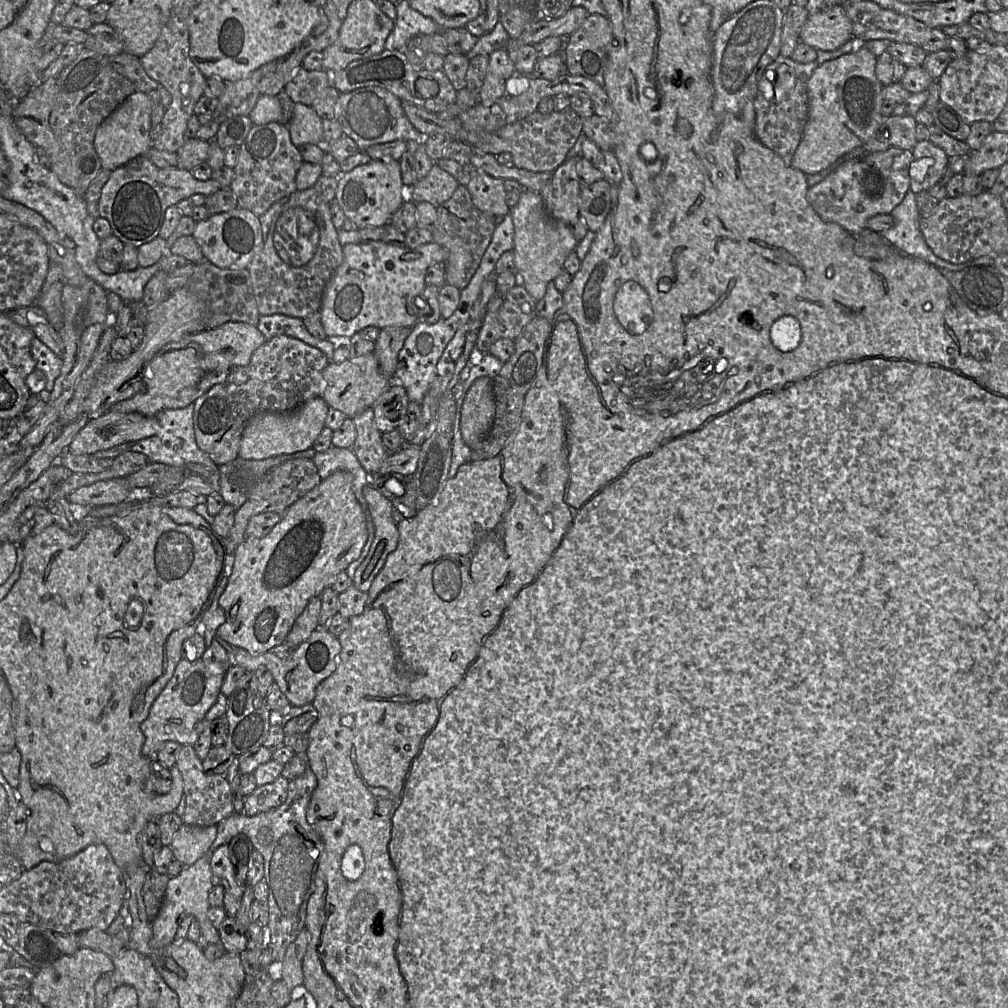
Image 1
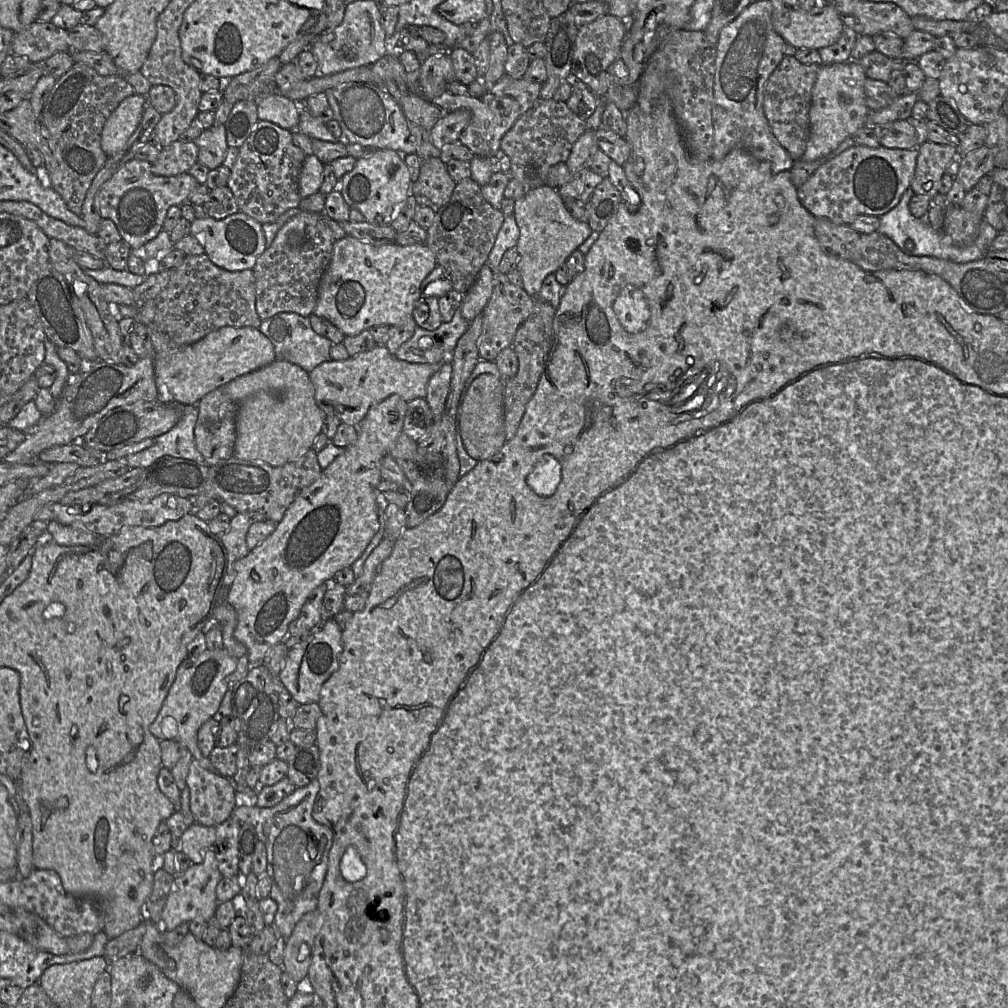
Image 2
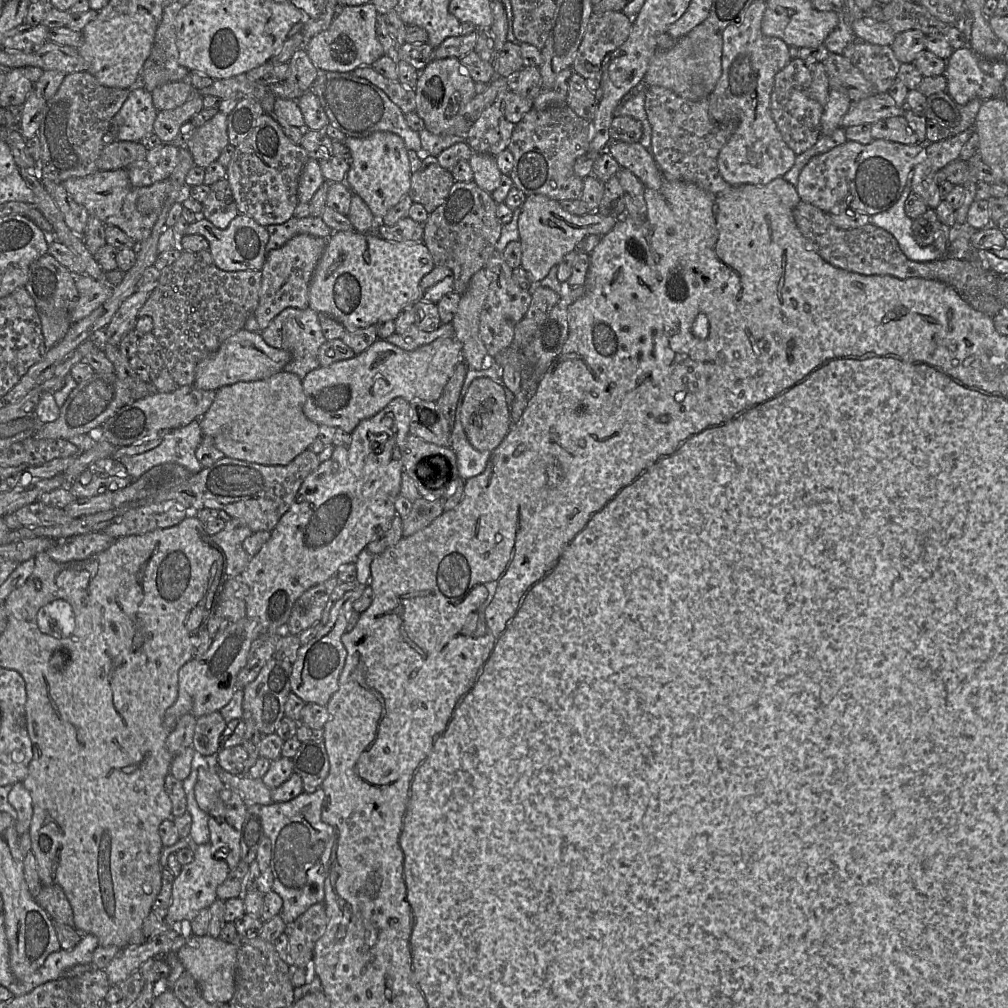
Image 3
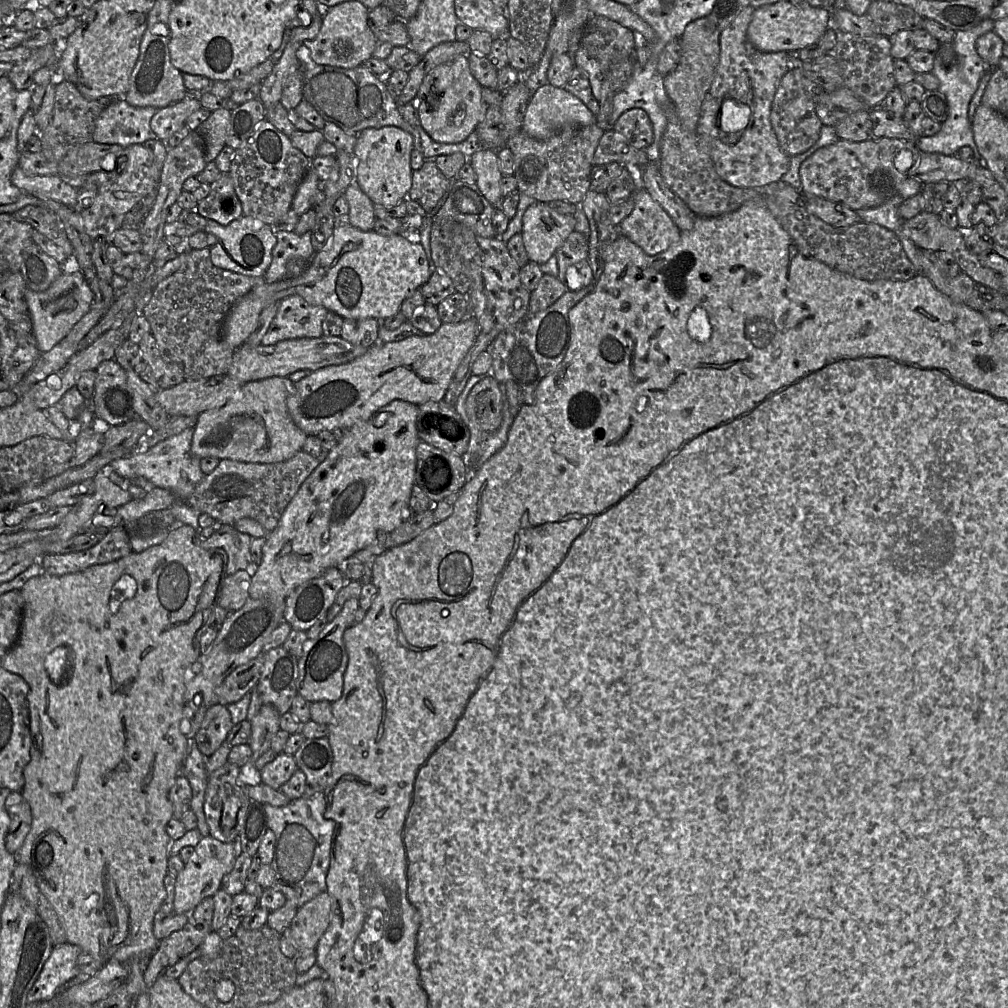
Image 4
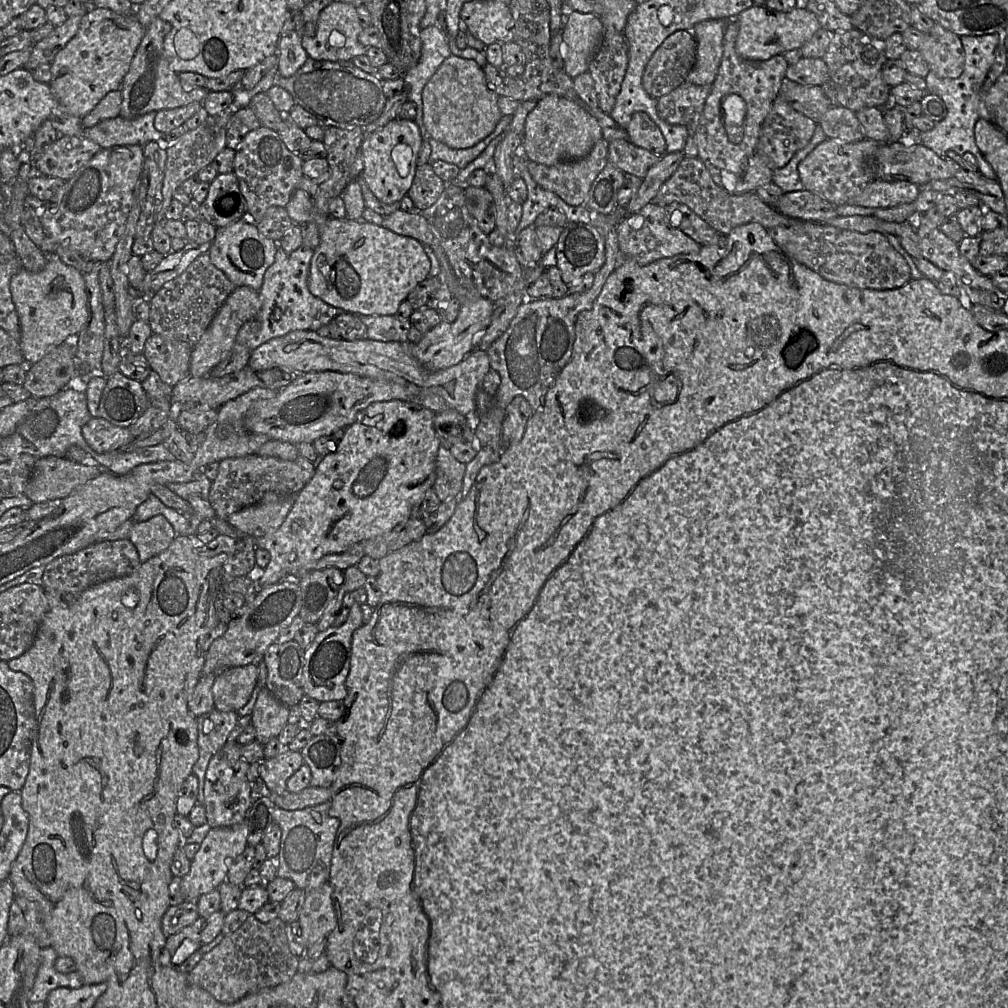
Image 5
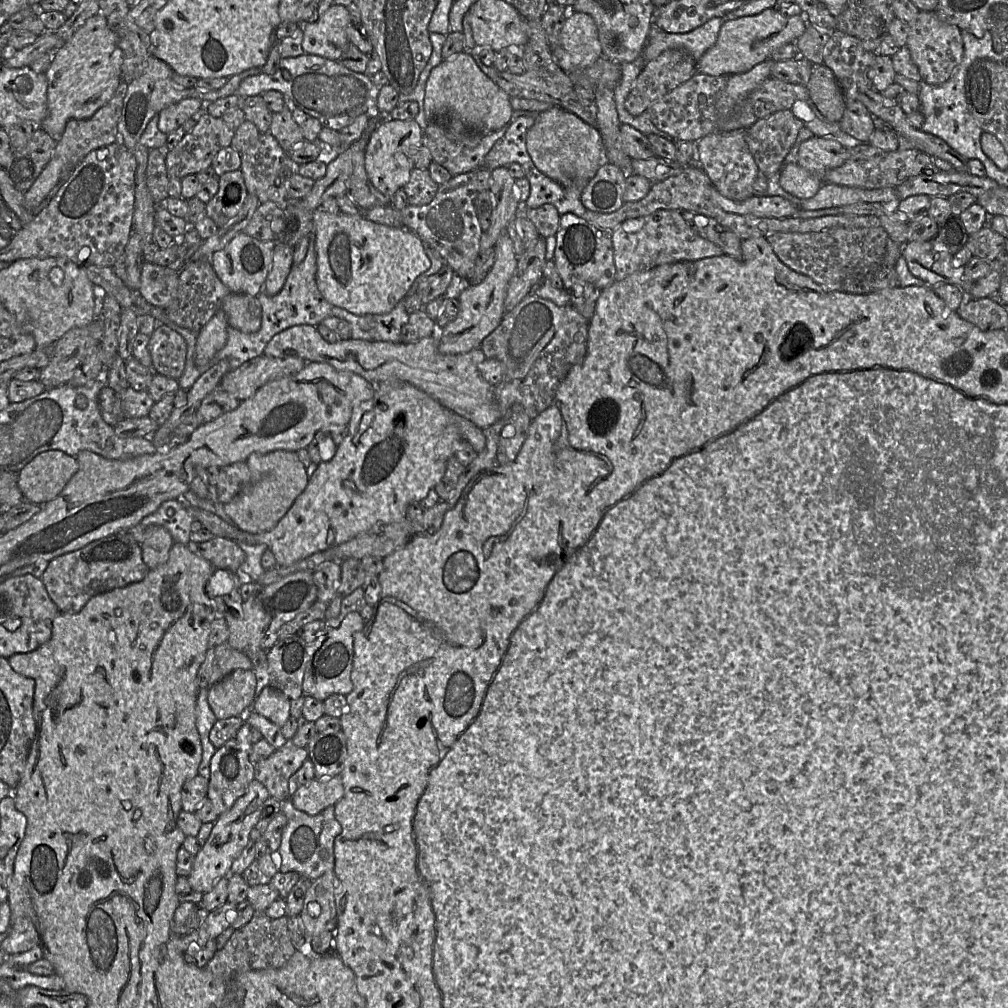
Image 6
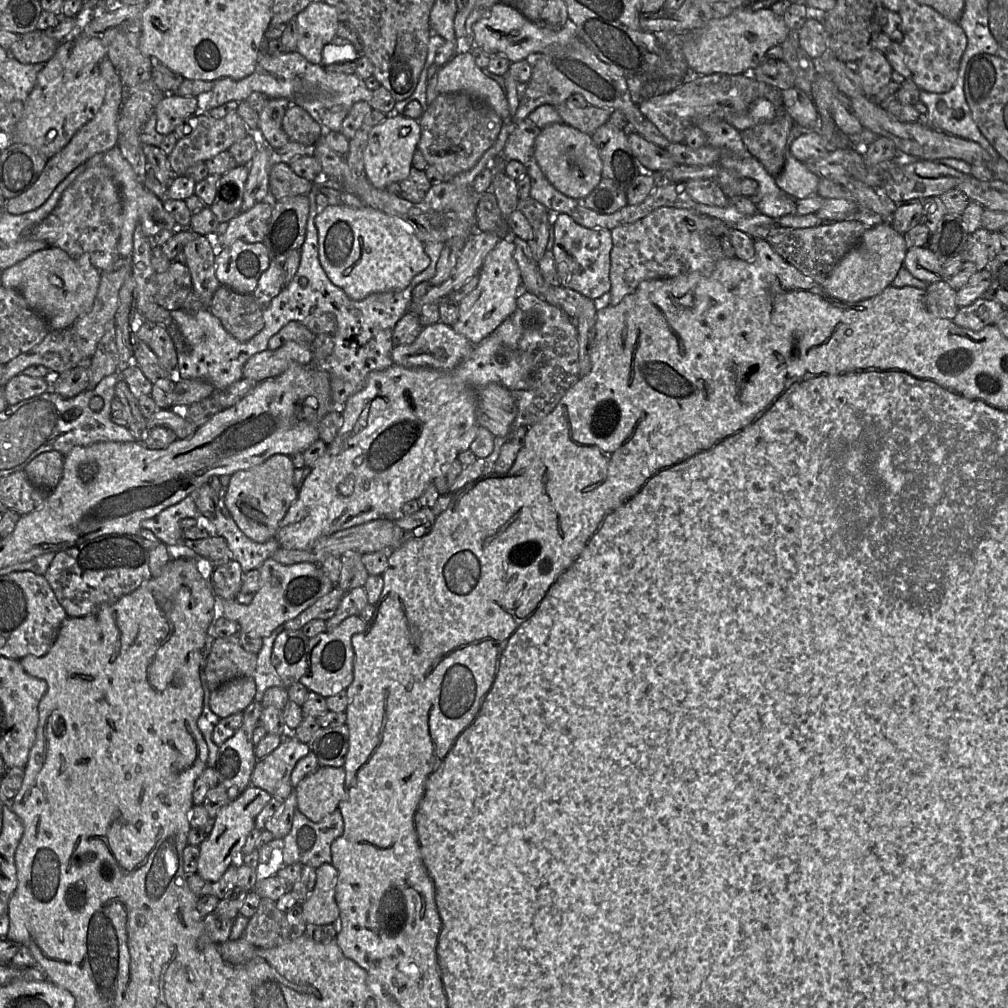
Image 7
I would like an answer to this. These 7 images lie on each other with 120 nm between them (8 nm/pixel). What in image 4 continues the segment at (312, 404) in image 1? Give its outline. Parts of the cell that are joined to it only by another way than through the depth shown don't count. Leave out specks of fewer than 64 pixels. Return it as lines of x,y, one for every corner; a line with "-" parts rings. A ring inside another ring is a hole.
271,377
243,384
223,406
198,415
191,453
200,459
215,457
250,463
277,463
293,457
302,450
308,436
294,423
287,409
286,400
293,387
294,383
288,377

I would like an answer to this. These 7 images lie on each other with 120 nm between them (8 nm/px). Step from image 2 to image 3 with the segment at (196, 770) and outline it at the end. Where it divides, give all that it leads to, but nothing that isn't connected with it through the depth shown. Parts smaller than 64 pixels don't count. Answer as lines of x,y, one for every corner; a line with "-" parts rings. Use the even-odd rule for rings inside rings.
216,755
200,758
200,761
202,765
197,770
194,795
199,808
209,814
225,785
216,773
218,767

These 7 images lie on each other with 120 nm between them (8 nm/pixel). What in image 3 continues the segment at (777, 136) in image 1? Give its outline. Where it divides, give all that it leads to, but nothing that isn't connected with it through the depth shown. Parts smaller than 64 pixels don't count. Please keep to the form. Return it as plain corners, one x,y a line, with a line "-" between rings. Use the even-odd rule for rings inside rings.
791,59
774,79
770,108
773,120
788,147
802,154
821,136
821,117
829,96
828,76
822,62
808,63

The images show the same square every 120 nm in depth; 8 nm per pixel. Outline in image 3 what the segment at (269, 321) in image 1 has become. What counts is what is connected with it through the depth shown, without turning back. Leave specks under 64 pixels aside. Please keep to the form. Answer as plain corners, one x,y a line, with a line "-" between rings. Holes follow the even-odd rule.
292,307
284,309
270,322
266,329
261,331
261,335
271,347
291,353
292,359
284,367
284,371
294,373
303,379
310,371
320,367
318,352
327,340
318,320
318,312
310,307
307,309

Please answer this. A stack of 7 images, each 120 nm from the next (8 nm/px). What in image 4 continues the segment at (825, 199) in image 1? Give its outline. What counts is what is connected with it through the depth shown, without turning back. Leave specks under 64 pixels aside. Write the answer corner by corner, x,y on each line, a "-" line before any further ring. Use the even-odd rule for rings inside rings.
893,138
863,142
838,140
815,151
800,166
802,195
814,195
858,211
877,207
898,195
908,171
918,167
921,151
914,141

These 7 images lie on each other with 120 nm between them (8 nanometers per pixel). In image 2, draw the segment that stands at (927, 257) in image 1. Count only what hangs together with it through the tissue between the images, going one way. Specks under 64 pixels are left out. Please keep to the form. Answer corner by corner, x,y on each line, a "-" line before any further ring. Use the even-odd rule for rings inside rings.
911,187
903,194
899,203
886,214
880,216
878,232
888,236
903,252
912,256
928,256
954,263
967,263
985,258
987,252
991,250
991,244
998,232
986,221
982,220
979,233
968,247
957,247
953,244
950,236
943,231
934,230
926,219
915,218
909,209
909,202
915,195

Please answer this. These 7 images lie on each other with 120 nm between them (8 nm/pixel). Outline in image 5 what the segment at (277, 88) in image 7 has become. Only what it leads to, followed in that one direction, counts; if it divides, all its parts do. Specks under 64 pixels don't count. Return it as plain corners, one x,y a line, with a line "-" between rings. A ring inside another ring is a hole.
307,57
292,76
285,78
277,74
274,85
289,92
294,104
314,115
324,128
364,128
379,117
388,100
383,92
383,81
377,75
356,67
352,61
315,60

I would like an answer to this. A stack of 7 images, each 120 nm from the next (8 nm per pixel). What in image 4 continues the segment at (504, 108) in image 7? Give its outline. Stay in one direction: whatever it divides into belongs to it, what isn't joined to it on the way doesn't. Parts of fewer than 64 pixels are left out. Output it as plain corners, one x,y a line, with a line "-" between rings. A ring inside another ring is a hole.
457,56
438,65
424,78
417,93
420,125
436,142
464,141
483,121
489,107
482,99
481,89
470,71
468,56

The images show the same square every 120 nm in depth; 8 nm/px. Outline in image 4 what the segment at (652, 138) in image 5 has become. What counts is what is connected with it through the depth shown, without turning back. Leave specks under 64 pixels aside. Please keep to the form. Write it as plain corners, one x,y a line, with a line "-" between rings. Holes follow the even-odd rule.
640,108
625,111
612,128
622,134
630,146
637,149
645,149
654,140
652,122
648,114

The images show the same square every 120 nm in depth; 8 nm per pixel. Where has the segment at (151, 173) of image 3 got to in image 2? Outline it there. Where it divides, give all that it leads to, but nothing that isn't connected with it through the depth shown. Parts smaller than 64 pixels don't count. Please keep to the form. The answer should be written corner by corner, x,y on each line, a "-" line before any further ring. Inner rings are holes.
175,141
161,148
158,159
151,164
151,171
156,176
175,176
188,173
198,162
198,147
194,142

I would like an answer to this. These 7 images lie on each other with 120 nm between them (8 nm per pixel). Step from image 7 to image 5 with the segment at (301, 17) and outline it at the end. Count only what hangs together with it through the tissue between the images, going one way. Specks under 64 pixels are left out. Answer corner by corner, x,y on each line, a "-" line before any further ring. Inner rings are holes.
333,1
320,13
315,35
302,38
302,46
308,57
315,60
351,61
367,53
367,48
358,40
362,29
357,10
352,4

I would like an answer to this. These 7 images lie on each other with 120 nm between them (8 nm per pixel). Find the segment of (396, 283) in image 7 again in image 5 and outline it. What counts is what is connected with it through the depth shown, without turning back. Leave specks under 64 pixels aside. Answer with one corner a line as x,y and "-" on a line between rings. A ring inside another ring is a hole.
296,188
285,207
294,224
315,221
320,227
320,243
310,263
308,289
328,305
342,309
345,313
359,316
393,316
400,304
407,300
411,291
429,277
431,263
424,246
418,240
396,234
387,228
362,220
337,219
320,216
315,211
313,199
304,190

